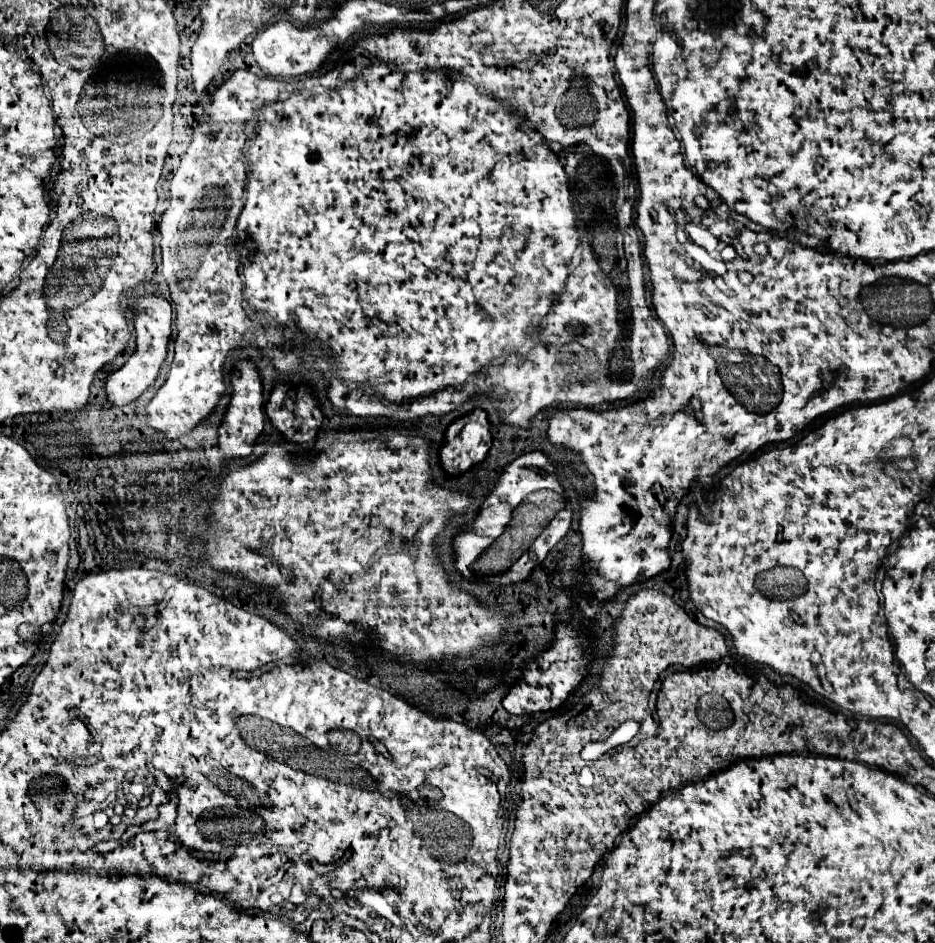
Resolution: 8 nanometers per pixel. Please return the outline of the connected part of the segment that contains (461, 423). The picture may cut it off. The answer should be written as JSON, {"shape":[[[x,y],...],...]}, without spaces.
{"shape":[[[474,409],[448,427],[446,441],[440,449],[442,467],[450,475],[464,473],[486,457],[490,445],[492,433],[488,413],[484,409]]]}

